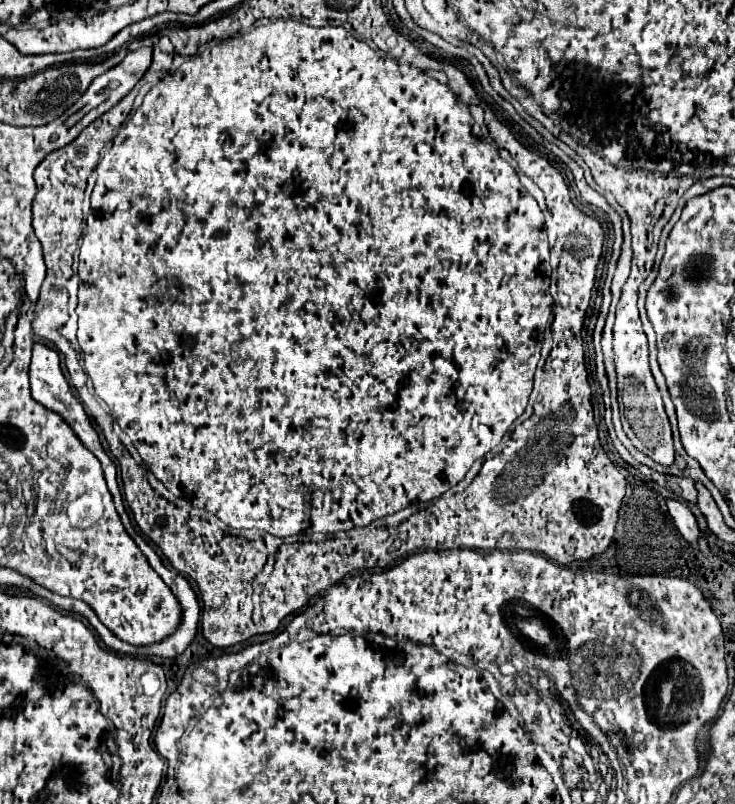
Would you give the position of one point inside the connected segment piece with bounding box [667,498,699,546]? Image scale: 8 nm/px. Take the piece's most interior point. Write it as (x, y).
(683, 517)

